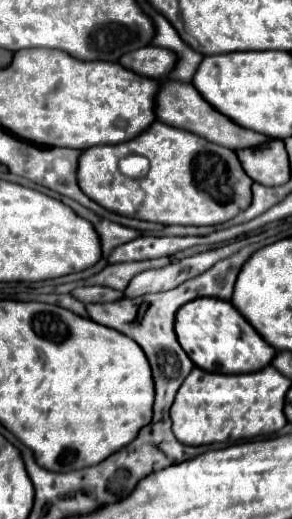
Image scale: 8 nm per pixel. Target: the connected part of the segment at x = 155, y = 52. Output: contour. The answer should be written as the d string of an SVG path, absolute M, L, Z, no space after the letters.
M145 46L139 50L127 52L119 60L123 68L129 68L131 72L137 72L141 76L149 76L153 80L165 78L173 70L175 62L177 62L177 56L173 52L157 46Z

